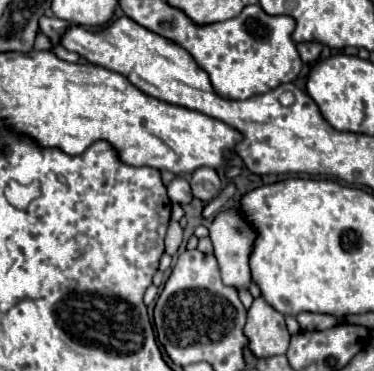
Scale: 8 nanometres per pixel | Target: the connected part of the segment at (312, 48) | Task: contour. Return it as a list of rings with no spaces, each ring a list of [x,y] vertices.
[[[301,42],[301,44],[297,44],[297,50],[301,54],[301,60],[305,64],[309,64],[309,62],[315,62],[319,58],[319,54],[323,50],[323,44],[319,44],[319,42]]]

